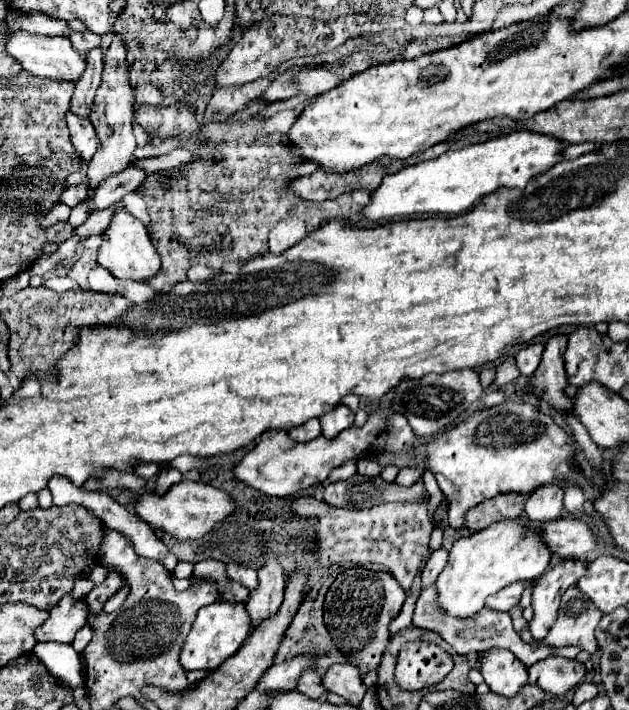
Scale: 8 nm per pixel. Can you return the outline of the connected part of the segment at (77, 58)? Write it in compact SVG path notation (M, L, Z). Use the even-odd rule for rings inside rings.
M7 28L5 50L23 66L23 70L33 72L41 78L77 82L81 72L85 70L85 58L79 52L75 52L69 38L63 38L63 36L41 36L41 34L31 34L25 30Z

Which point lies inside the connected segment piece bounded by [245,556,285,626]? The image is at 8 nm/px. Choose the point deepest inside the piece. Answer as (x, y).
(263, 601)

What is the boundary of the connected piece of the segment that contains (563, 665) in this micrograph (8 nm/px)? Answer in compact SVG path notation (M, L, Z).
M549 656L529 668L529 684L537 684L551 694L565 694L573 686L581 684L583 676L585 666L581 662L561 656Z

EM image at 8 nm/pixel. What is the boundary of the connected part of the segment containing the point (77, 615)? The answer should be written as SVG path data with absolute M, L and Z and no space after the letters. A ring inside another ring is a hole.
M63 596L57 606L49 608L49 618L35 630L37 642L61 642L71 644L75 632L87 624L87 606Z

